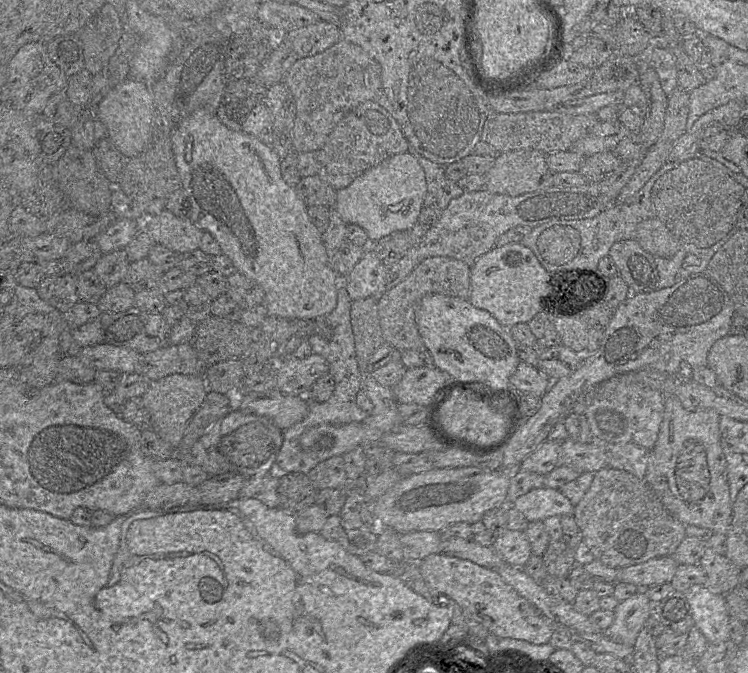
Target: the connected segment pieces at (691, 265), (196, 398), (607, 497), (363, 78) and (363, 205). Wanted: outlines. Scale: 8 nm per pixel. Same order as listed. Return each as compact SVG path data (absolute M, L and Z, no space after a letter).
M725 236L709 248L699 248L693 244L680 243L678 251L670 258L654 257L658 279L654 290L671 287L691 274L706 271L710 259L731 238Z
M174 374L151 381L147 392L141 397L144 406L151 415L151 429L154 430L163 441L177 449L189 421L204 402L208 392L209 389L203 376Z
M605 467L594 473L590 488L574 506L572 516L581 531L583 542L595 560L615 569L644 563L653 558L672 556L686 537L686 525L667 511L645 479L639 479L627 471L611 467Z
M344 39L314 56L297 59L289 68L282 83L290 90L295 101L295 119L292 129L292 151L297 154L319 151L325 145L327 138L350 111L366 101L374 101L382 92L381 67L360 46Z
M408 152L396 154L371 167L350 185L336 192L333 209L347 224L361 227L369 243L396 231L409 231L427 195L425 172L417 159Z

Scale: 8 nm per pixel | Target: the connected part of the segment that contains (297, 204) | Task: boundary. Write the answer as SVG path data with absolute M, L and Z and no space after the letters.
M197 109L182 119L173 130L172 151L175 164L181 179L181 188L190 202L190 221L203 232L210 233L219 243L221 252L233 263L236 271L256 281L265 292L265 307L269 316L282 318L314 320L324 318L330 314L337 303L337 292L341 284L340 276L331 266L323 243L322 234L311 222L307 209L308 206L298 196L295 188L290 187L282 178L280 172L280 159L271 146L266 145L243 132L234 132L227 129L208 109Z

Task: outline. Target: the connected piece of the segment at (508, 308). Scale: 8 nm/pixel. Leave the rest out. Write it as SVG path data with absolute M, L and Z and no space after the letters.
M521 243L494 246L470 268L469 302L474 307L487 311L505 328L528 323L542 310L541 303L550 292L550 274L532 251Z

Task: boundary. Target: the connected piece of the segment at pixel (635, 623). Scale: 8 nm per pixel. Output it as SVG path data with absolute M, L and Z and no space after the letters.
M636 592L617 605L614 610L614 621L605 633L616 643L634 646L651 614L652 602L647 594Z

